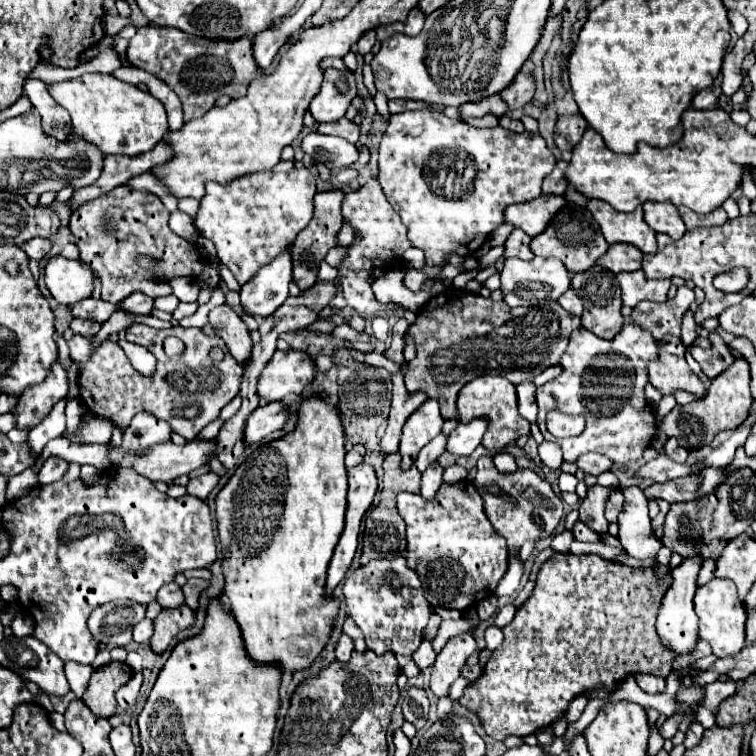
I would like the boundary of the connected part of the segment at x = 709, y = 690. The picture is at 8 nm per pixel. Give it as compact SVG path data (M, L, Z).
M728 679L728 681L714 681L706 687L706 695L704 695L704 703L702 707L708 707L710 711L716 713L720 701L728 699L730 695L736 693L736 681Z

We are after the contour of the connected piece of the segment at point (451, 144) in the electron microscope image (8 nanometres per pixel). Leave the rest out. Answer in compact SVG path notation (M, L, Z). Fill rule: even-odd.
M430 109L404 111L390 117L388 129L382 137L378 153L378 183L388 203L398 211L398 215L402 215L412 247L424 251L426 265L440 267L446 265L450 253L468 257L482 247L486 237L504 223L504 209L508 205L540 197L542 181L554 169L554 163L554 155L538 133L512 133L502 127L476 129ZM458 149L466 149L466 153L474 157L474 163L470 157L448 157L458 155ZM426 161L428 169L432 169L432 173L428 171L432 179L426 179L432 191L440 185L440 191L446 195L458 195L462 191L468 193L472 191L474 181L474 193L470 193L466 201L442 201L442 197L434 197L434 193L426 189L426 181L422 181Z

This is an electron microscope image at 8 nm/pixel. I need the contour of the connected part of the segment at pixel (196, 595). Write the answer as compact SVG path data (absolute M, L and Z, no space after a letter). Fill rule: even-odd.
M188 579L186 581L186 585L182 587L182 591L184 591L184 597L186 597L186 603L196 611L198 609L198 599L200 599L200 593L202 591L206 591L208 589L208 581L204 581L204 579Z

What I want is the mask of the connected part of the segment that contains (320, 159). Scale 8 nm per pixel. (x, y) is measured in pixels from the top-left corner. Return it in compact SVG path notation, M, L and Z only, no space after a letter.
M312 131L310 135L306 135L302 149L312 157L316 165L324 165L332 171L350 167L358 161L358 147L342 137L320 135Z

